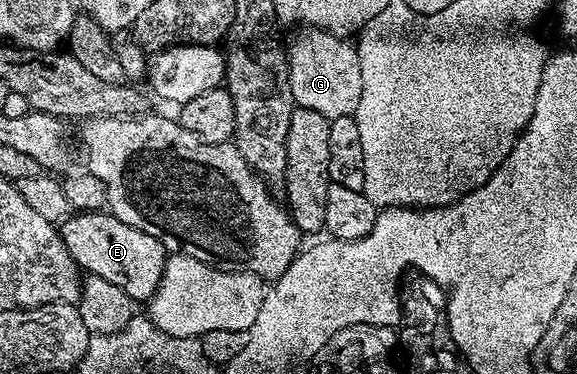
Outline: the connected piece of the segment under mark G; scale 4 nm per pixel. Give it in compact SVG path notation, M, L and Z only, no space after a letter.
M305 28L300 32L302 34L287 46L291 96L294 103L300 108L311 108L311 112L319 112L330 120L339 116L356 115L359 96L363 96L363 68L359 68L356 45L344 38L336 38L324 28Z

